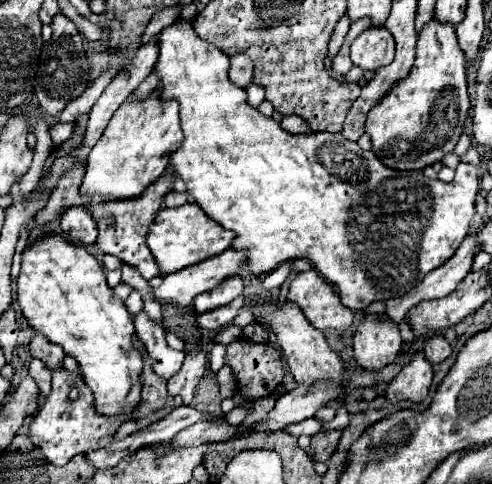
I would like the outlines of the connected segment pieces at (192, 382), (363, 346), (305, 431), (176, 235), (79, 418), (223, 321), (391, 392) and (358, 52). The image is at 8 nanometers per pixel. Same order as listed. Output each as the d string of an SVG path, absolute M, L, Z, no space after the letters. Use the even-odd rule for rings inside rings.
M204 351L188 353L182 369L168 381L168 393L180 395L184 405L190 405L190 401L194 397L194 389L196 389L198 381L202 379L206 367L208 367L208 359L206 359Z
M382 315L362 319L354 335L354 359L362 369L380 371L400 355L402 339L392 321Z
M308 419L308 421L302 421L300 425L290 425L286 431L292 433L294 437L300 437L300 435L308 435L308 437L312 437L312 435L320 433L320 429L322 429L322 423L320 423L320 421L316 421L316 419Z
M186 203L182 207L158 211L156 219L150 225L146 243L156 259L160 275L170 275L174 271L180 271L184 267L190 267L204 259L220 255L230 247L232 239L234 239L234 231L228 231L216 221L212 221L210 217L206 217L206 213L196 203Z
M58 369L52 373L52 393L48 395L48 401L42 405L42 409L36 413L36 417L30 423L30 439L38 449L42 449L48 463L62 467L74 455L106 447L114 439L116 429L124 421L126 421L124 417L110 419L94 413L92 393L84 385L84 381L80 377L70 375L66 369ZM74 385L78 385L80 393L76 399L70 399L70 391Z
M236 297L232 303L218 307L214 311L206 311L202 315L198 315L198 325L204 331L212 331L212 329L222 329L226 325L232 323L232 319L238 315L238 311L244 307L244 297Z
M418 351L412 361L392 379L386 389L386 399L390 403L396 401L414 401L422 403L430 391L432 383L432 365L428 365L422 351Z
M384 27L366 29L352 43L350 59L356 67L370 69L370 71L376 71L378 67L392 63L392 59L394 59L392 35Z

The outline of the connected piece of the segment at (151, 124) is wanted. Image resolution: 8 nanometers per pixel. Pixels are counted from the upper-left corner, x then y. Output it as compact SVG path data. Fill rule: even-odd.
M156 91L142 99L130 97L120 105L100 141L92 147L80 193L118 199L138 197L164 173L170 155L182 145L182 141L184 135L178 119L178 101L162 101L162 95Z

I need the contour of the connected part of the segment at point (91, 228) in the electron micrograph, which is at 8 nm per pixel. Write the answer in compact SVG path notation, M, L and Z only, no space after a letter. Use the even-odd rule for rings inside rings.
M72 207L68 209L62 219L60 219L60 227L62 231L72 239L72 241L78 241L78 243L94 243L96 237L98 237L98 231L96 231L96 225L90 217L90 213L84 209L84 207Z

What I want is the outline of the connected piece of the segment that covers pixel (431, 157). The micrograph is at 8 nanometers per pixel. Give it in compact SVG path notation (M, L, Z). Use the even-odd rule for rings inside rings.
M432 19L418 37L416 61L412 65L410 75L404 81L396 83L388 93L388 97L380 99L374 105L374 109L368 113L366 119L366 133L372 139L372 151L386 167L398 171L408 171L408 169L420 171L436 161L442 161L446 153L454 151L458 137L464 129L464 121L468 117L468 109L470 109L470 99L466 93L466 61L462 49L458 47L454 27L440 25L438 21Z

